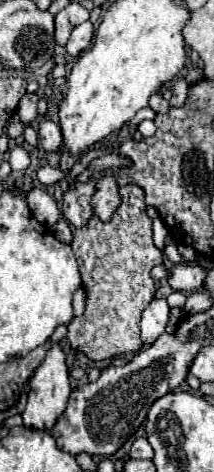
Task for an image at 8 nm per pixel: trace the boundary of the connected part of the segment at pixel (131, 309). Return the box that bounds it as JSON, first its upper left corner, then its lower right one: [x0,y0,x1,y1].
[67,185,163,363]

